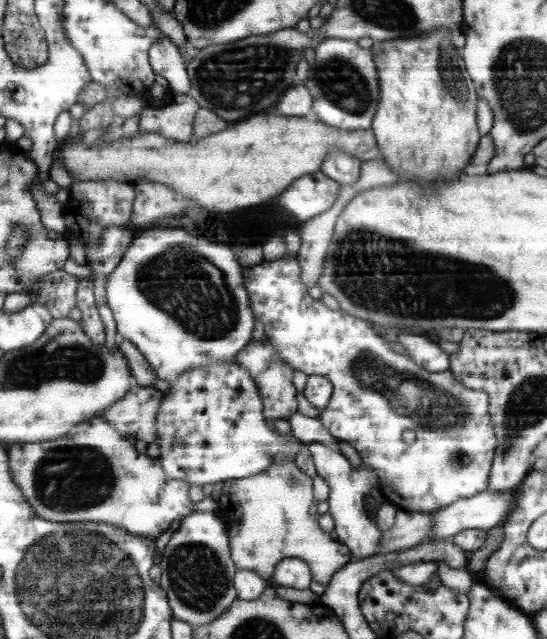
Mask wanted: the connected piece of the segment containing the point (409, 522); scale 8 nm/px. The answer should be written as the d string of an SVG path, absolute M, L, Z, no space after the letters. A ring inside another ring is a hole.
M399 509L396 513L395 525L389 531L382 532L380 553L410 550L412 547L418 546L422 541L426 541L430 531L432 531L430 527L434 524L432 515L434 515L434 512L407 512Z

